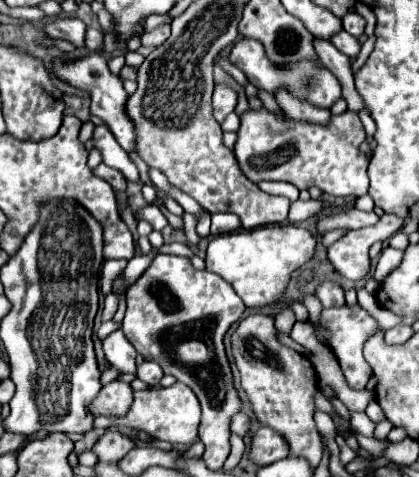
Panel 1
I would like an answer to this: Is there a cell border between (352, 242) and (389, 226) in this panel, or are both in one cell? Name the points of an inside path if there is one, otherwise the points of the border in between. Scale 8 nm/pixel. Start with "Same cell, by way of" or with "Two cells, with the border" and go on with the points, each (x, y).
Same cell, by way of (371, 237)

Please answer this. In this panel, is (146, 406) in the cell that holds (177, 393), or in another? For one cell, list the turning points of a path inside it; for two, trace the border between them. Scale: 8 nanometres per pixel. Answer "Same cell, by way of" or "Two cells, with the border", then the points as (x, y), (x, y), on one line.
Same cell, by way of (160, 402)

